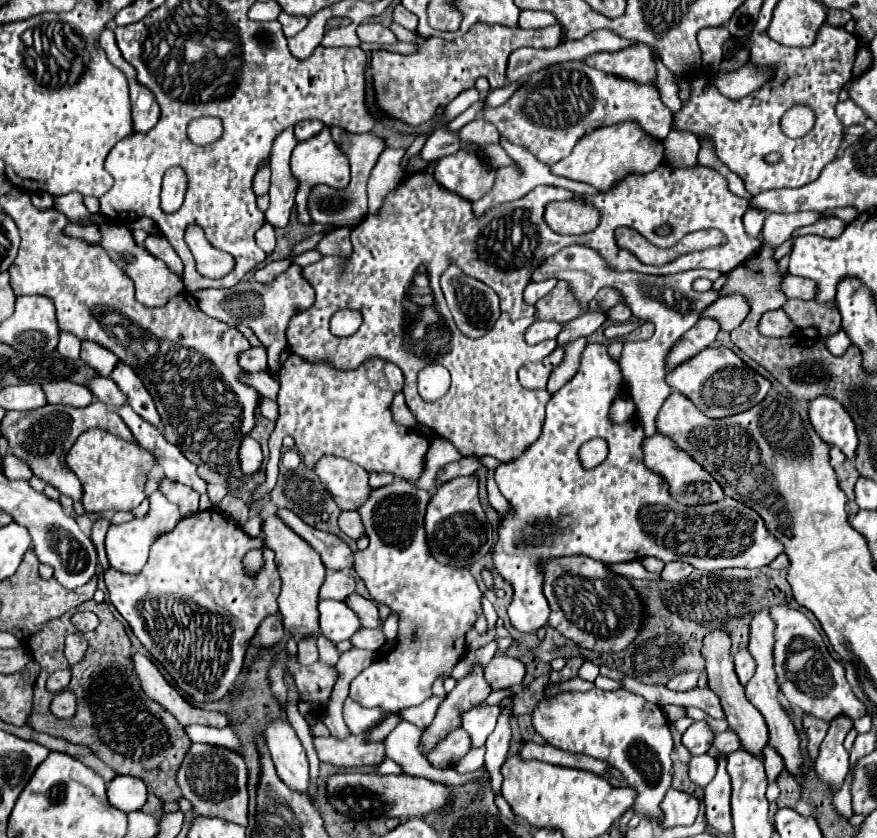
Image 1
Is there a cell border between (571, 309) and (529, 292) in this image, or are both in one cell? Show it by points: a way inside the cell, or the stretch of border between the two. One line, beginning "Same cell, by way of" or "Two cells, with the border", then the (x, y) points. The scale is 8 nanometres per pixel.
Two cells, with the border (534, 306), (554, 289), (557, 281)

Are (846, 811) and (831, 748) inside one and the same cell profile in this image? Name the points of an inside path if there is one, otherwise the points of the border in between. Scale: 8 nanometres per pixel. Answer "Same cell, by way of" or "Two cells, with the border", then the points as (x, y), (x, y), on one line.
Two cells, with the border (833, 796), (841, 789), (841, 784), (844, 784), (844, 781), (846, 780), (846, 777), (849, 774)

